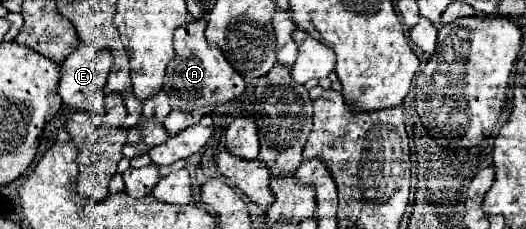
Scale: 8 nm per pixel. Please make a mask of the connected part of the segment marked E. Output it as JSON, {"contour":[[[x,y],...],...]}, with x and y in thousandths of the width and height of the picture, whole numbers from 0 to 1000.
{"contour":[[[150,183],[146,210],[116,271],[116,341],[112,341],[112,384],[108,384],[112,419],[120,428],[124,454],[139,472],[196,498],[196,428],[200,428],[196,384],[200,384],[211,288],[215,288],[215,236],[203,210],[177,218],[162,183]]]}

